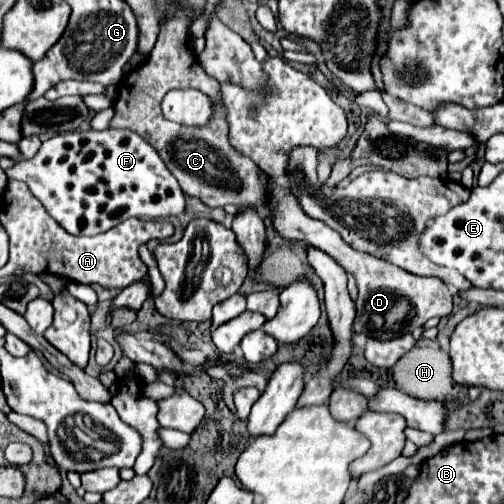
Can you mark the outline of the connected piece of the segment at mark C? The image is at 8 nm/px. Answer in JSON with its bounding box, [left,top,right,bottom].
[109,12,265,208]

